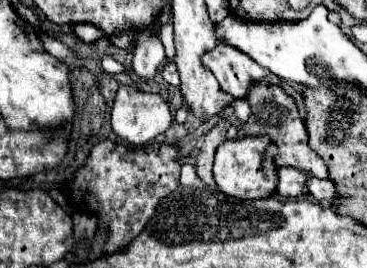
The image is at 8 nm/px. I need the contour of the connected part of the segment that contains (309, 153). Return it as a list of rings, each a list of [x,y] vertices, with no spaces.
[[[260,81],[260,83],[256,83],[256,87],[252,87],[252,91],[248,93],[246,99],[252,105],[252,117],[242,127],[244,135],[258,133],[258,135],[268,135],[270,139],[274,139],[274,143],[278,145],[278,155],[276,155],[278,167],[284,167],[284,165],[300,167],[300,169],[312,171],[312,175],[318,179],[328,179],[328,167],[326,167],[324,159],[308,147],[308,133],[304,127],[304,119],[300,117],[294,99],[288,93],[284,93],[282,87]]]

